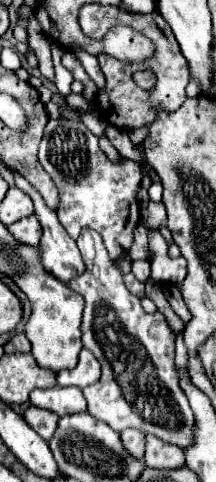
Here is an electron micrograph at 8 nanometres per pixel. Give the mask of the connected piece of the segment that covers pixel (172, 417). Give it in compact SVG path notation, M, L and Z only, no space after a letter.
M82 229L78 249L84 261L84 273L68 281L68 287L84 297L82 343L102 365L98 383L84 389L88 413L106 421L114 431L140 427L158 439L186 449L194 443L194 413L184 397L174 369L174 333L162 313L148 315L140 299L124 285L124 275L110 259L102 237L92 229Z

